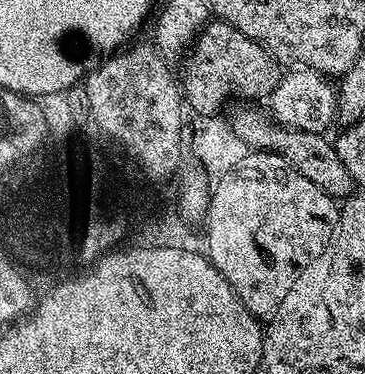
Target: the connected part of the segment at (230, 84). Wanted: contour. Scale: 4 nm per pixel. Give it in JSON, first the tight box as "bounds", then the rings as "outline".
{"bounds":[182,21,280,115],"outline":[[[209,21],[197,35],[188,57],[189,67],[184,71],[184,79],[182,75],[183,94],[191,106],[193,103],[208,115],[214,114],[231,95],[244,99],[240,101],[267,100],[280,83],[280,60],[274,58],[263,45],[246,37],[246,33],[238,33],[238,29],[228,23]]]}

